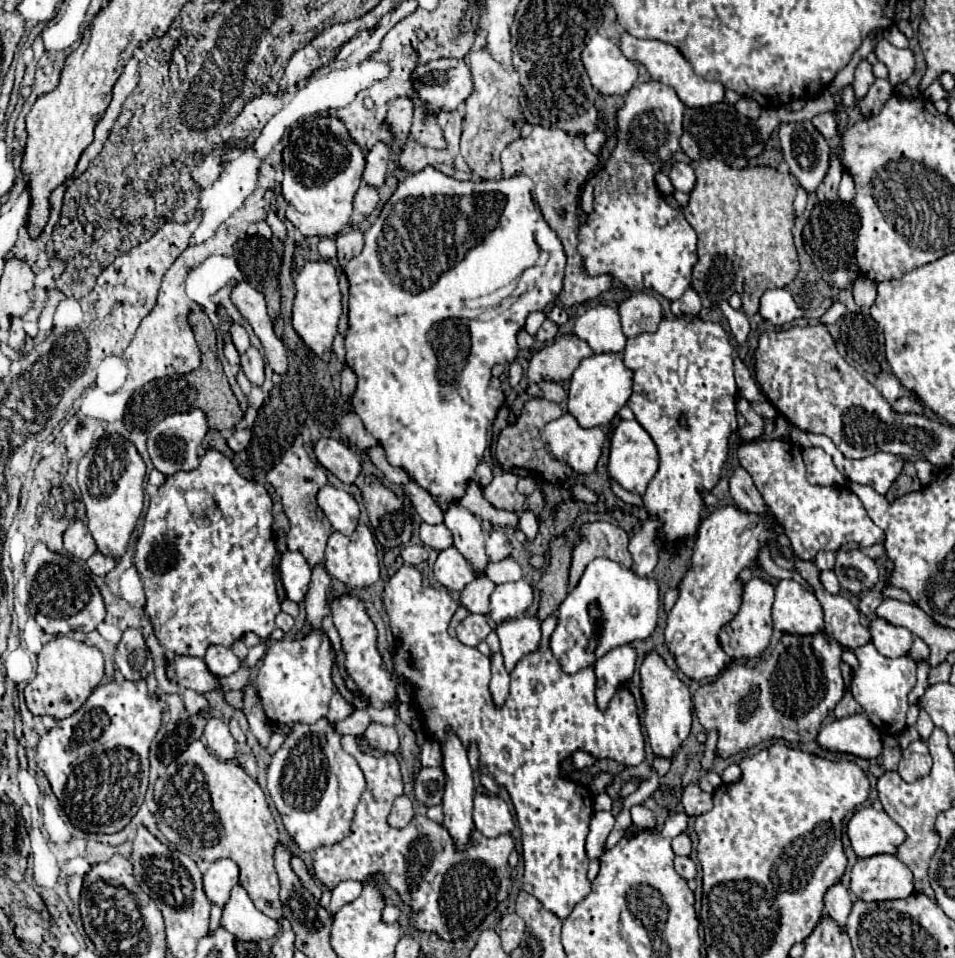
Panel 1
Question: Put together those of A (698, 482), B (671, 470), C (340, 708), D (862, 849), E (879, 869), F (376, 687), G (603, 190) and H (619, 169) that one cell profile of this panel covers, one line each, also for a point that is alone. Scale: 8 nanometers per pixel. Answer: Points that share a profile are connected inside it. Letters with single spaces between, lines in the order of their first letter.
A B
C
D
E
F
G H

